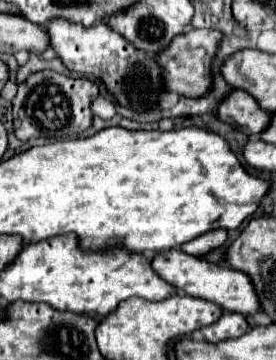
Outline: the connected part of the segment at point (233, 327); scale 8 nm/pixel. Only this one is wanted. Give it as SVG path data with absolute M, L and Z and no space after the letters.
M224 312L218 322L200 328L200 332L204 334L204 340L208 340L208 342L238 338L238 336L246 334L246 330L248 330L246 318L242 314L236 314L236 312Z

